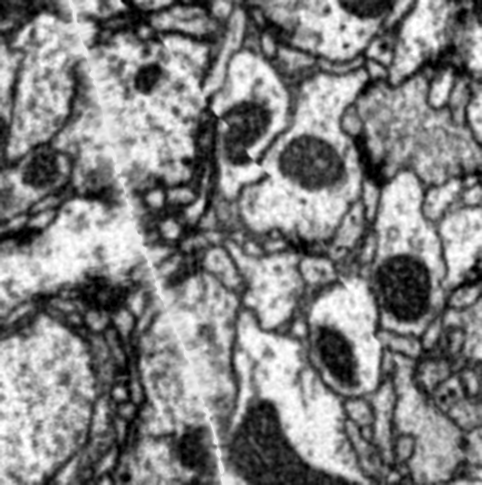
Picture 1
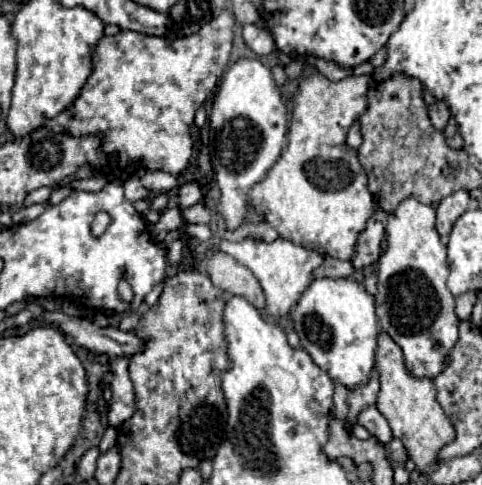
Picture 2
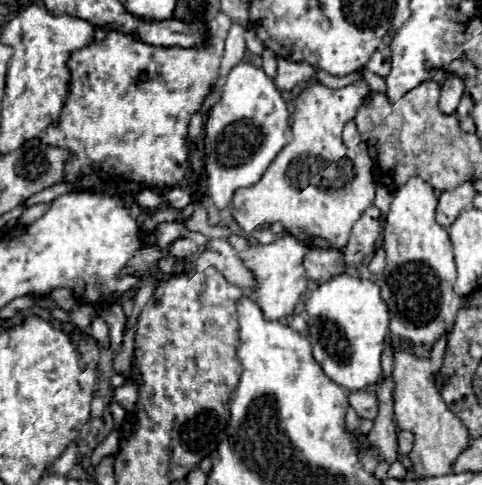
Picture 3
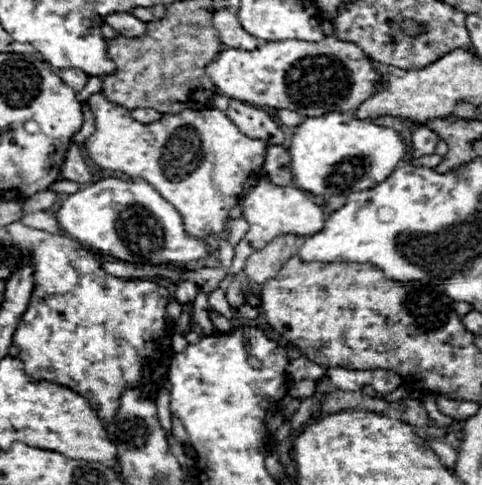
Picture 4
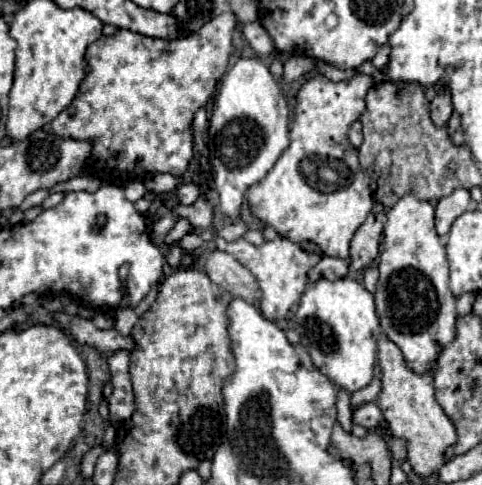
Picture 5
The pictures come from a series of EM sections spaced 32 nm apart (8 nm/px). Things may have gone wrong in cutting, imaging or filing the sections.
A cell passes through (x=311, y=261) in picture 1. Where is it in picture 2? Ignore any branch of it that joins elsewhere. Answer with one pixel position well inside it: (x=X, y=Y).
(x=332, y=268)

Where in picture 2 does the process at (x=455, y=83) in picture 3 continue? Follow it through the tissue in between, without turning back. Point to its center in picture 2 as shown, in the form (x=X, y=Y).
(x=439, y=113)

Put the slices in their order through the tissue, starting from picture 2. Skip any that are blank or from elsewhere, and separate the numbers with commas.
2, 5, 4, 3, 1

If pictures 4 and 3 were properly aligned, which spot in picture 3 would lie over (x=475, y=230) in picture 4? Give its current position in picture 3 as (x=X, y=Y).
(x=286, y=468)

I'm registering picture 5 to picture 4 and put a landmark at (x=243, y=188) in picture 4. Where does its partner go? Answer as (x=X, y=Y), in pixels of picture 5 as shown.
(x=295, y=238)

